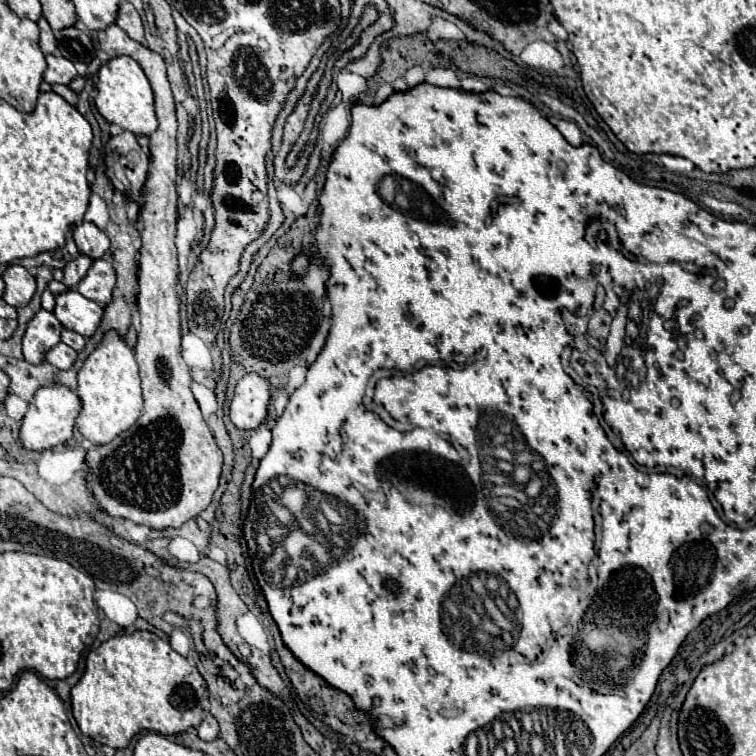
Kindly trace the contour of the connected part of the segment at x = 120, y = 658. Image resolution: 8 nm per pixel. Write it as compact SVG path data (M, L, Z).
M133 631L133 633L125 633L125 635L115 635L109 641L101 643L97 649L89 651L87 663L85 663L85 673L79 679L79 683L71 689L71 703L73 703L73 717L75 717L75 721L77 721L83 735L99 741L101 745L107 745L107 747L113 747L113 749L125 749L131 743L131 739L141 731L155 731L155 733L161 733L161 735L179 735L179 733L187 731L189 727L197 727L203 721L201 699L205 697L205 693L207 693L207 683L203 681L203 677L199 675L195 665L191 665L189 659L185 659L183 655L173 651L167 639L163 639L163 637L159 637L151 631Z

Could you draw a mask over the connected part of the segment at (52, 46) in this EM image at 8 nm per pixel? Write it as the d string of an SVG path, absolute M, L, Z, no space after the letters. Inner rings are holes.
M41 17L39 19L39 29L41 29L41 51L45 53L45 55L49 55L49 53L55 53L57 51L57 41L55 41L55 35L53 35L53 31L51 31L51 27L49 27L49 23L47 23L47 19L45 17Z

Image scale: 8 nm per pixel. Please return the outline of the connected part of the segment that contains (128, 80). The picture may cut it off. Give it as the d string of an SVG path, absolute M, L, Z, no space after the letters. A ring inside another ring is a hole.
M115 57L99 69L95 107L109 123L119 125L133 135L151 135L157 129L151 85L139 63L131 57Z

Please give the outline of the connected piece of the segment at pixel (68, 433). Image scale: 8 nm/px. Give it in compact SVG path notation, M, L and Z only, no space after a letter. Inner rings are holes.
M47 385L47 387L39 389L35 393L33 401L29 403L29 411L21 425L23 445L31 451L45 451L45 449L63 445L65 441L69 441L73 437L73 425L75 425L75 417L79 415L79 411L81 411L81 399L69 387Z

